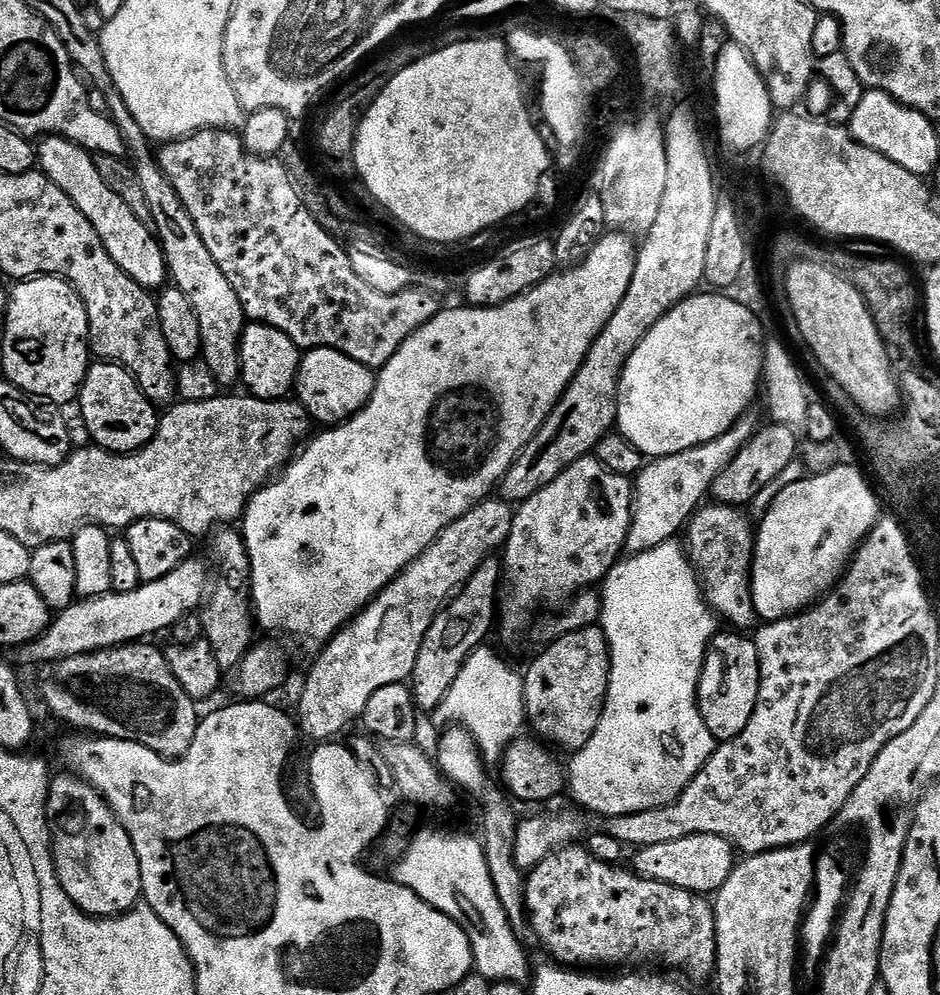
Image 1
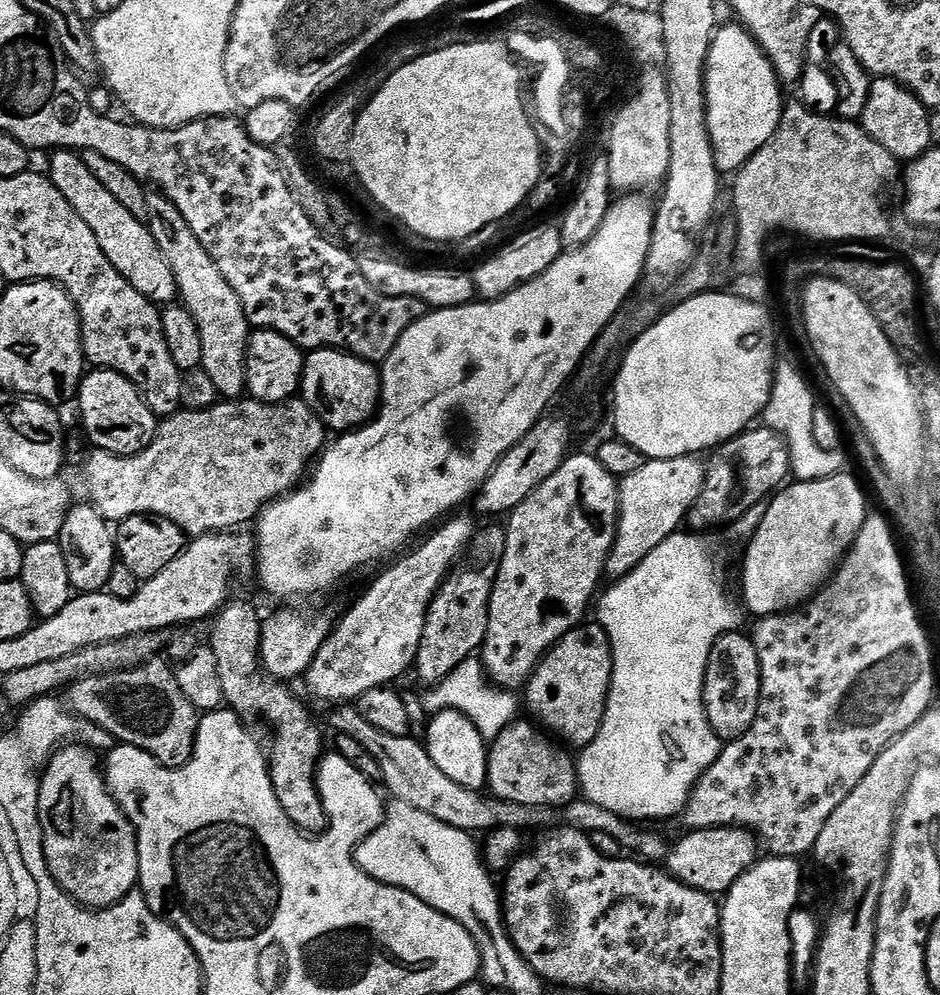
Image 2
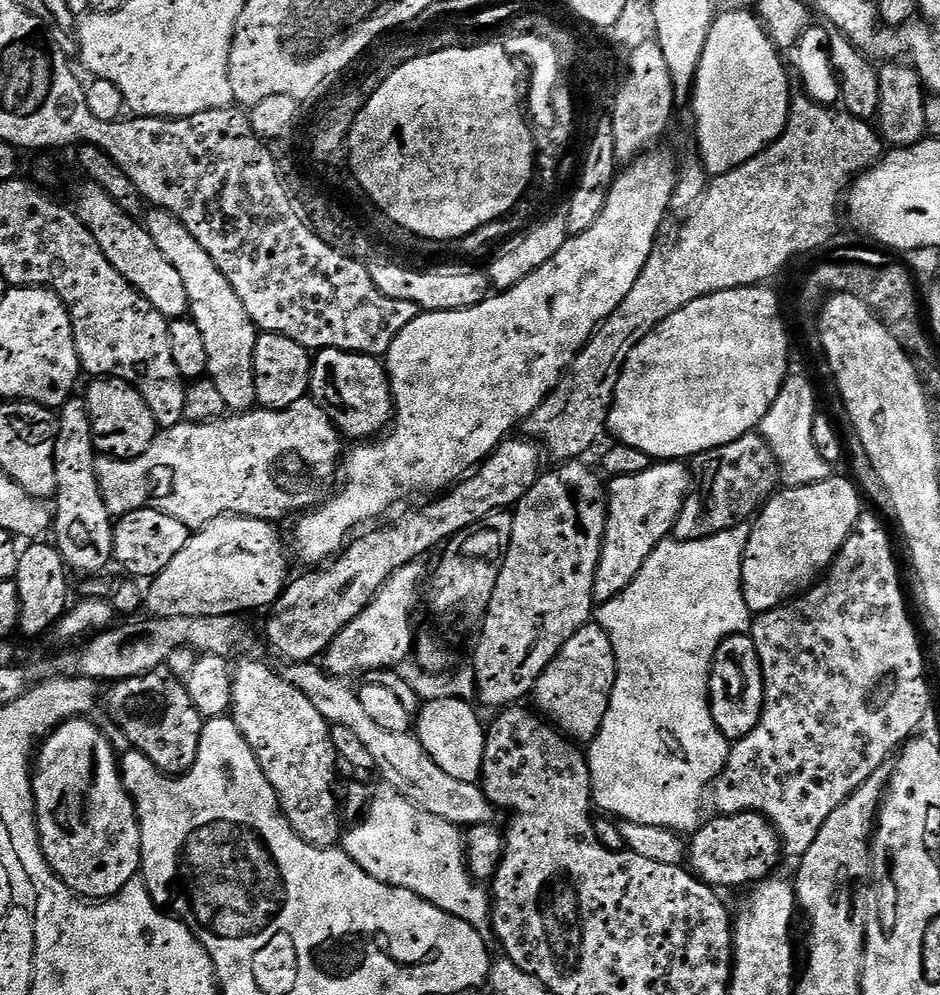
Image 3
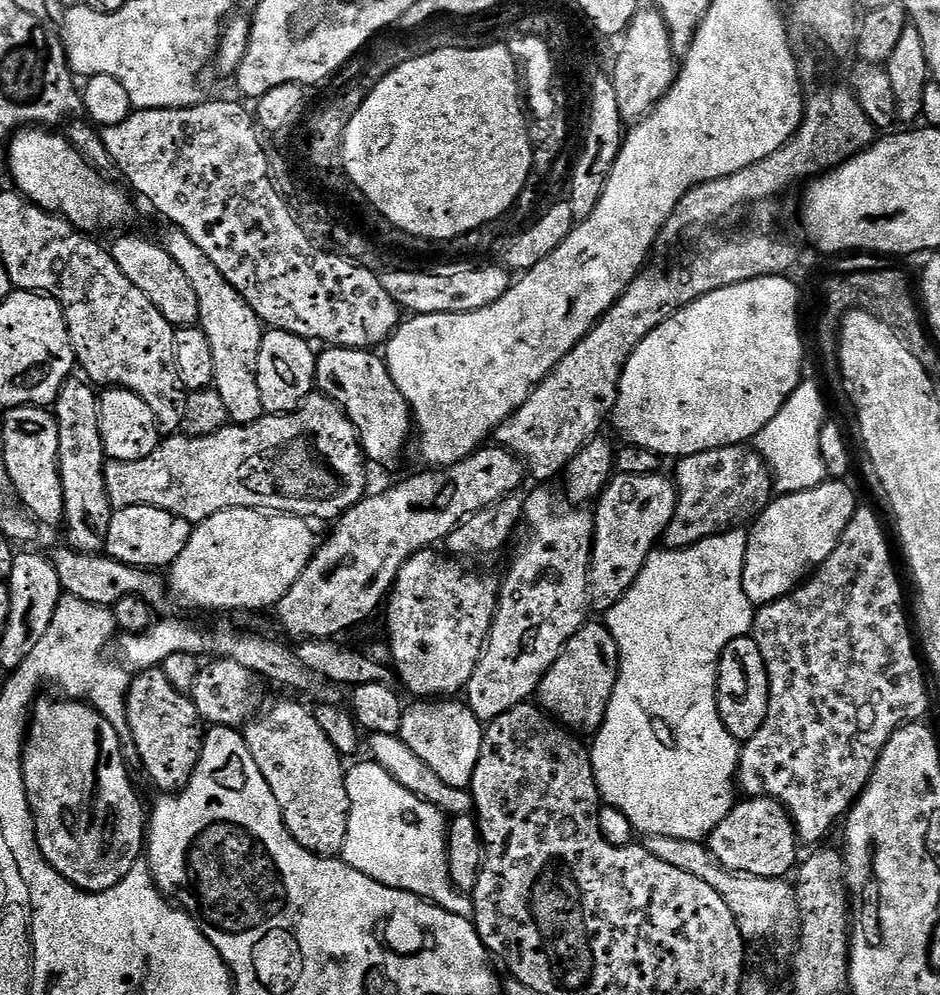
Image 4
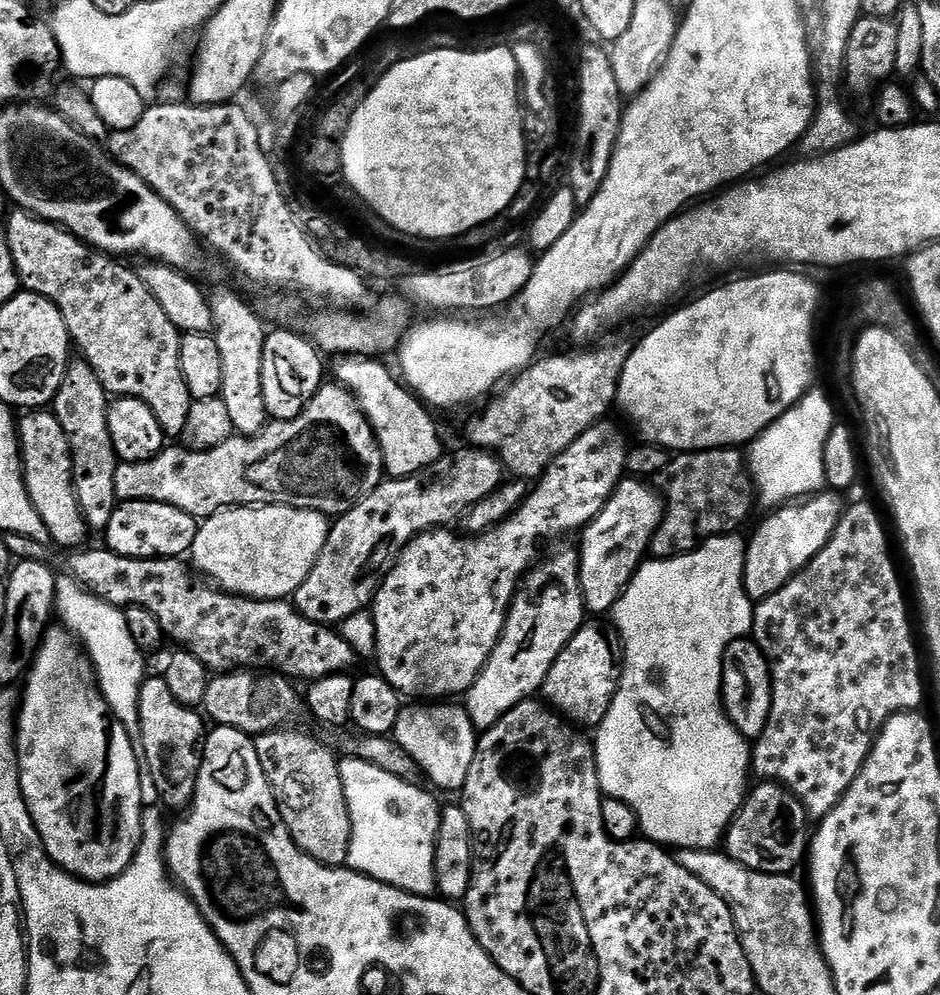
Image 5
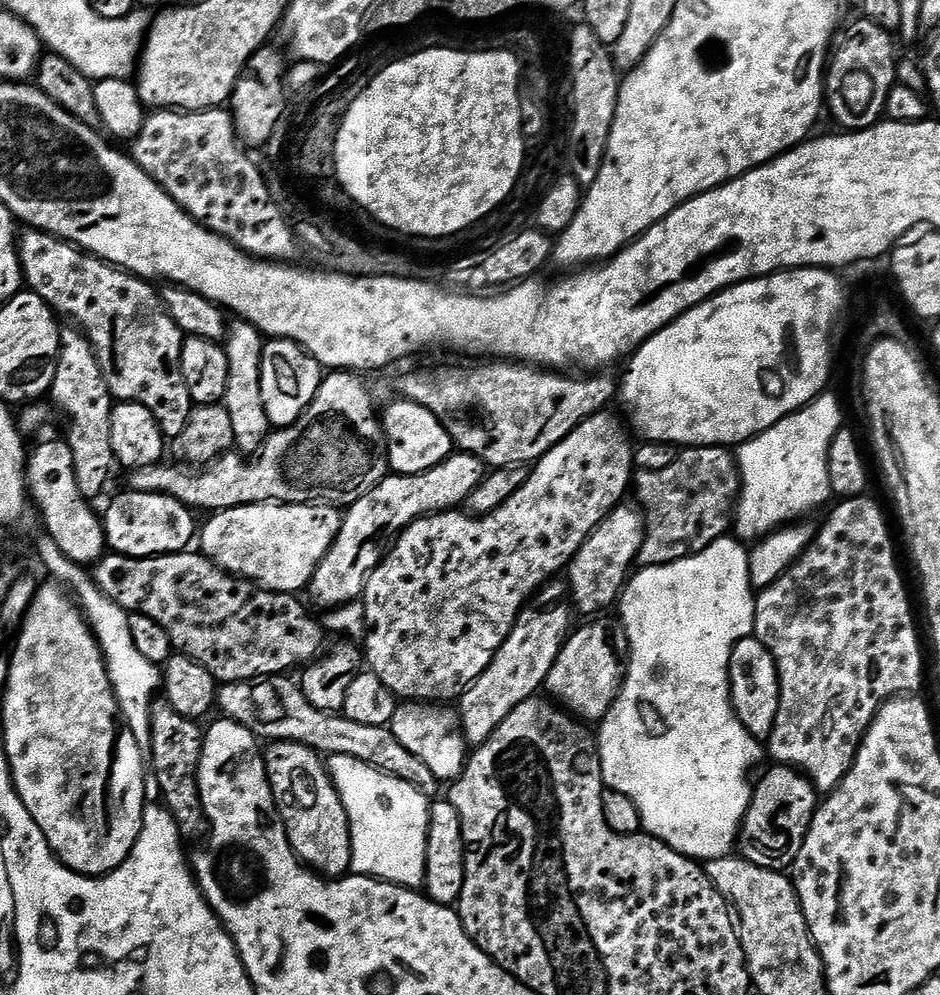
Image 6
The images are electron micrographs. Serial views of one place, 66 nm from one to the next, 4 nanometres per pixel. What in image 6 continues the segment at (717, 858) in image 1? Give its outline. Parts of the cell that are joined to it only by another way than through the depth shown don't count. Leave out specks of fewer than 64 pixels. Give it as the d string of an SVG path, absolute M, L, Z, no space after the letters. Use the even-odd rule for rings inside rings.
M772 766L760 781L755 781L752 801L740 826L739 855L766 870L784 872L791 869L802 850L802 842L806 842L817 807L818 793L804 773L794 768Z

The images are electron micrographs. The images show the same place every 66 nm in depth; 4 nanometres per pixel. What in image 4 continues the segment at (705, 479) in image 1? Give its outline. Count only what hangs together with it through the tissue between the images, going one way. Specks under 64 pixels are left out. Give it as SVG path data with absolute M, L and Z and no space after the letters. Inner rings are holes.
M616 474L595 504L596 533L592 539L592 564L588 567L588 595L591 607L606 614L630 590L666 526L670 526L676 509L676 485L664 474Z

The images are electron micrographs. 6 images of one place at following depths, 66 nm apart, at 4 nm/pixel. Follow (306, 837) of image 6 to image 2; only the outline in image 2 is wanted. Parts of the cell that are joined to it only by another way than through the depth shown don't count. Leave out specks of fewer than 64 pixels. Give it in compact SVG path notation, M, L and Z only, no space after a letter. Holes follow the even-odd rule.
M229 599L228 603L216 613L212 624L212 640L210 647L214 650L214 658L218 662L218 678L222 682L224 691L224 704L231 711L238 713L241 718L248 716L261 716L268 724L276 727L276 741L270 748L268 760L268 772L272 775L274 794L278 794L278 802L282 802L282 810L294 822L294 826L305 834L319 834L328 827L330 821L324 803L320 797L320 785L318 783L318 765L325 755L324 732L320 724L312 720L308 708L291 692L285 681L277 680L275 676L269 676L260 663L260 625L261 613L256 613L256 608L248 600Z

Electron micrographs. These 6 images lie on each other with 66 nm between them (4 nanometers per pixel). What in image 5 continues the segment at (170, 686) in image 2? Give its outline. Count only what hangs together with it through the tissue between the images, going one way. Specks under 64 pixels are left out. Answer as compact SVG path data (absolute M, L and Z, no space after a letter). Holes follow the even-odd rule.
M156 674L149 675L144 681L138 698L138 718L138 748L142 753L143 767L147 775L148 772L152 775L152 784L160 795L159 803L165 809L187 809L198 786L200 767L204 765L205 717L197 709L187 708L182 702L178 702L178 698L174 698L174 693L170 691L170 686L166 686L163 675Z

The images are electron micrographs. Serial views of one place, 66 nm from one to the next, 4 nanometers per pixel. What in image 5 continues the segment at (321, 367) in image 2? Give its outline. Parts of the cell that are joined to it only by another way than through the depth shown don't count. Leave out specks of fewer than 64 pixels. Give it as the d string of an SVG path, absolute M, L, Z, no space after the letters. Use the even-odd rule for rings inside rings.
M346 356L335 362L335 383L354 397L362 414L368 419L380 447L384 471L389 477L412 476L440 459L440 432L432 417L435 415L415 392L405 387L395 375L392 377L388 373L387 366L380 364L384 362L367 356Z

